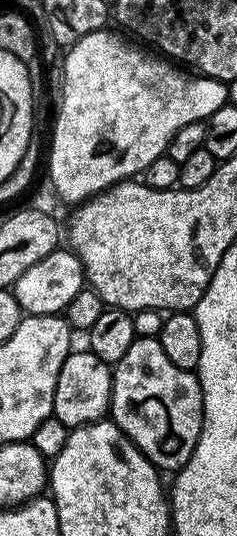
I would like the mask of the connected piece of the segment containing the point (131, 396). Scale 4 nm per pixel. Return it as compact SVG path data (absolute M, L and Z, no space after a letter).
M136 337L112 370L111 421L161 471L175 472L188 463L204 419L200 379L193 371L170 364L159 337Z

